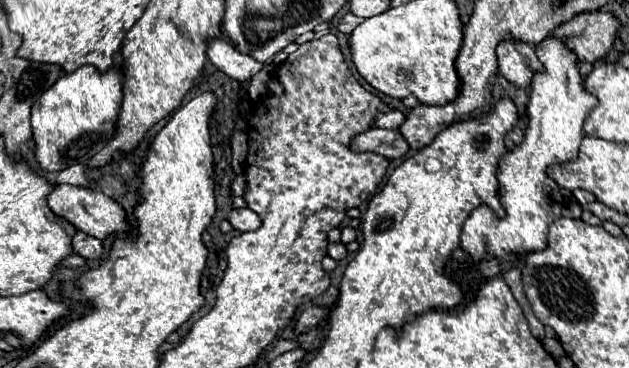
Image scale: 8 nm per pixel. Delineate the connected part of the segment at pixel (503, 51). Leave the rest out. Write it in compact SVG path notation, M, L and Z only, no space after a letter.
M504 40L496 48L496 54L500 64L500 74L518 88L528 88L532 82L532 74L542 70L532 44Z

